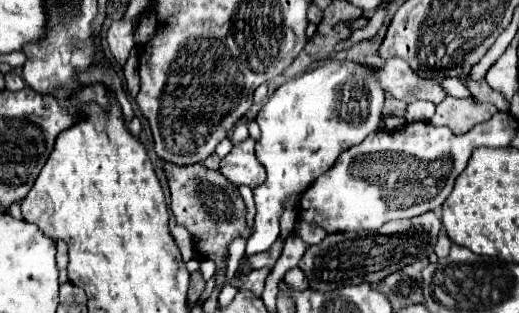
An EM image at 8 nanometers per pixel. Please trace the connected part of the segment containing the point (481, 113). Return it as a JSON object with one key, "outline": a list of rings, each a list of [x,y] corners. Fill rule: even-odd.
{"outline":[[[445,98],[441,106],[437,106],[437,112],[433,120],[429,120],[433,126],[449,126],[455,134],[465,134],[473,126],[484,122],[499,110],[491,103],[480,103],[473,98],[459,100],[459,98]]]}

